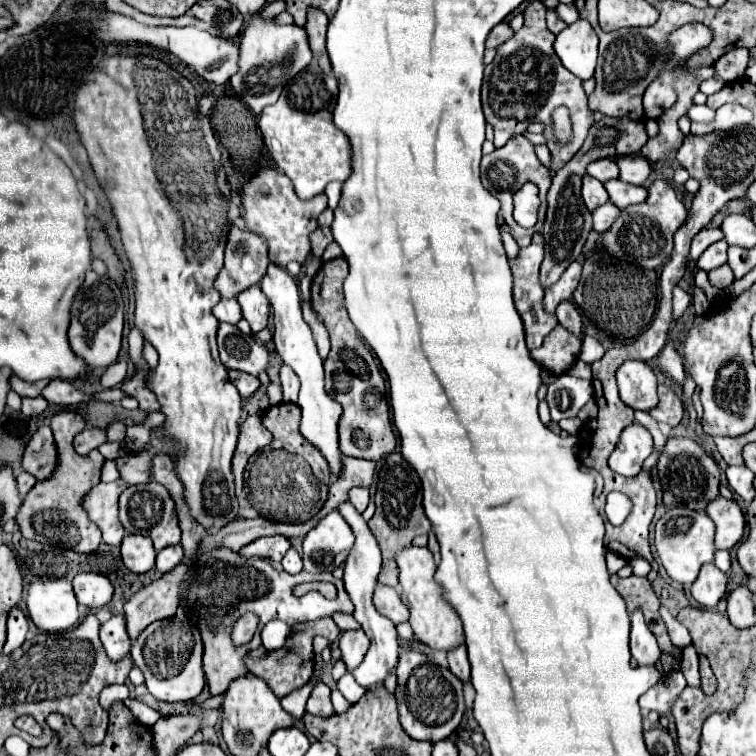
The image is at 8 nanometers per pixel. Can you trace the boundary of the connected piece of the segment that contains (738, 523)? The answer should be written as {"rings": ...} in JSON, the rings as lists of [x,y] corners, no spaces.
{"rings":[[[719,495],[711,499],[711,503],[705,507],[705,513],[717,525],[715,533],[717,549],[731,549],[741,541],[745,533],[745,515],[735,499],[725,499]]]}

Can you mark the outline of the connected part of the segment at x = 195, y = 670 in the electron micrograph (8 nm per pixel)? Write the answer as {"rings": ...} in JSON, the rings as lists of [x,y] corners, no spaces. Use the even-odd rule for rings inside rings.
{"rings":[[[179,617],[163,619],[151,623],[139,637],[137,643],[131,647],[131,657],[135,665],[145,675],[145,685],[149,693],[167,703],[179,703],[179,701],[193,701],[203,691],[203,667],[201,667],[201,655],[203,655],[203,643],[199,637],[199,631],[187,621]]]}

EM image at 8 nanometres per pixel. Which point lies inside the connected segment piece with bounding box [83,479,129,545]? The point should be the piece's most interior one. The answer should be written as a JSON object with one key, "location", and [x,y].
{"location":[100,503]}

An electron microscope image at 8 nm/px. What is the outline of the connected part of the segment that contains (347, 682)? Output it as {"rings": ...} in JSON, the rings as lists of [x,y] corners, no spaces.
{"rings":[[[351,673],[343,675],[343,677],[337,681],[337,689],[341,691],[341,695],[343,695],[349,703],[357,703],[357,701],[365,695],[365,689],[353,679]]]}

